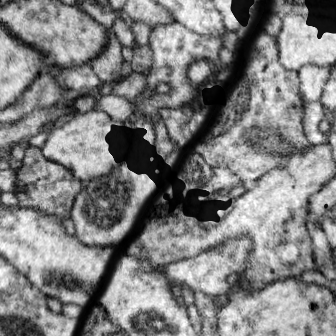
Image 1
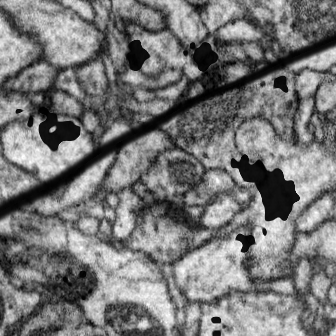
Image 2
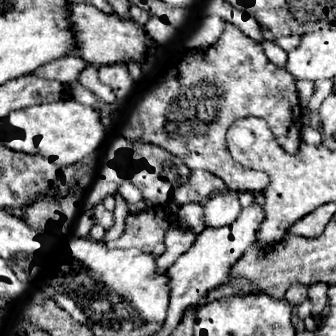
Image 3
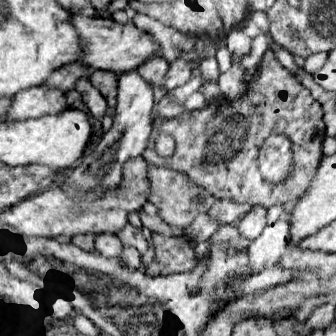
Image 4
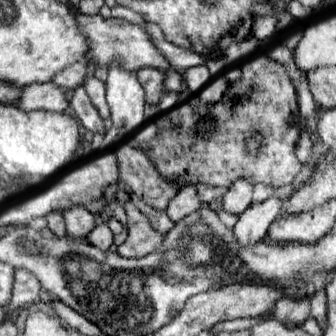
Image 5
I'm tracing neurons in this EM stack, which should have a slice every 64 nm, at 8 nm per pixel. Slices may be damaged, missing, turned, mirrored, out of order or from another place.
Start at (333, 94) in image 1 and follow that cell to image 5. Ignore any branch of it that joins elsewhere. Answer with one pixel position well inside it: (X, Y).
(333, 127)

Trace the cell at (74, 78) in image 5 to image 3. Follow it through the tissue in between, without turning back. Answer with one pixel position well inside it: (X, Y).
(63, 70)

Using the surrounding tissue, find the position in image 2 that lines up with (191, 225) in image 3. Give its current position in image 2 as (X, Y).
(198, 225)

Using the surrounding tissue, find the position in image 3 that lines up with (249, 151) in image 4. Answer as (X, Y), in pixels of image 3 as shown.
(217, 130)

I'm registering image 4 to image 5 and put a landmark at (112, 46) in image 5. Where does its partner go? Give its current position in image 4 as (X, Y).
(126, 50)

